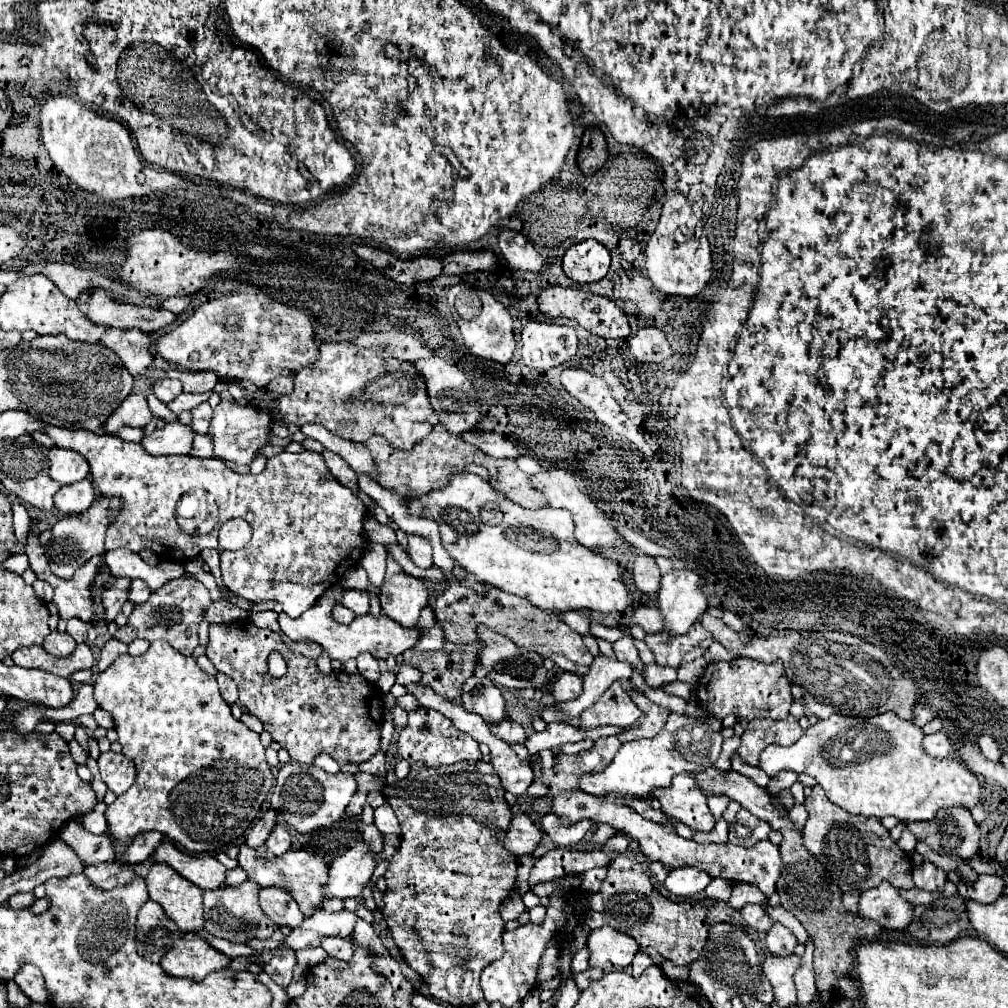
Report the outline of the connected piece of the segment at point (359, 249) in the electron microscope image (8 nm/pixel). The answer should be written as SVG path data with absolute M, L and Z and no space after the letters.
M354 244L352 248L354 248L354 252L356 252L362 260L368 260L370 264L374 264L374 266L376 266L378 270L382 270L382 272L386 272L388 266L390 266L390 262L392 262L392 256L386 254L386 252L380 250L380 248L370 248L370 246L360 246L360 244Z

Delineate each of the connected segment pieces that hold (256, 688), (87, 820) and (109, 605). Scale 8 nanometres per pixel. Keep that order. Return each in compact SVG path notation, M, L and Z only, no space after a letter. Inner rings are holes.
M238 618L238 620L228 622L228 624L210 624L208 638L210 638L210 640L208 640L208 646L206 646L206 656L210 658L210 662L216 666L218 672L230 676L230 678L236 682L238 694L240 694L240 702L246 706L246 710L248 710L250 714L254 714L258 720L262 720L264 730L270 732L270 736L272 736L274 742L278 742L282 748L288 750L288 754L290 754L292 760L302 762L302 764L312 764L312 760L314 760L320 752L326 752L326 754L330 754L338 764L346 764L346 762L356 762L356 764L358 764L358 762L370 760L370 758L380 750L380 728L382 728L382 722L384 722L382 692L380 692L380 688L378 688L376 684L366 682L358 672L356 672L356 674L346 674L346 672L338 670L338 672L322 674L322 672L318 670L318 666L316 666L316 660L310 660L310 658L306 658L306 656L302 656L302 654L292 654L292 652L286 648L286 644L282 642L280 634L276 634L276 632L272 632L272 630L262 630L262 628L258 628L250 618ZM270 652L280 652L280 654L284 656L284 660L286 660L286 668L288 668L288 670L286 670L286 674L280 676L280 678L270 676L270 672L268 672L268 654L270 654Z
M100 802L92 812L84 814L82 816L82 828L92 832L92 834L104 834L106 832L106 818L104 818L104 812L106 812L106 804Z
M118 576L118 578L114 578L114 582L110 584L110 588L104 590L102 602L104 602L104 612L106 612L106 624L116 618L116 614L122 610L124 602L128 600L130 582L132 582L132 578L122 578L122 576Z

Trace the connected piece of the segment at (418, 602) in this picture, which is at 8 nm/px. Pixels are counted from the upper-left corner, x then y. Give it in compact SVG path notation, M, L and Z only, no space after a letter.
M388 554L386 578L380 586L380 604L384 614L404 628L414 628L426 602L428 592L424 588L424 582L406 574L400 564Z

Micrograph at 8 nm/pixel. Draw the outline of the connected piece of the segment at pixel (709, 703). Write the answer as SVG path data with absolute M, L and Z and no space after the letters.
M734 658L730 662L714 662L708 664L704 676L698 680L696 696L702 708L724 718L726 714L734 714L736 718L770 718L784 720L788 716L792 704L790 680L784 674L782 662L764 664L760 660L750 658Z

